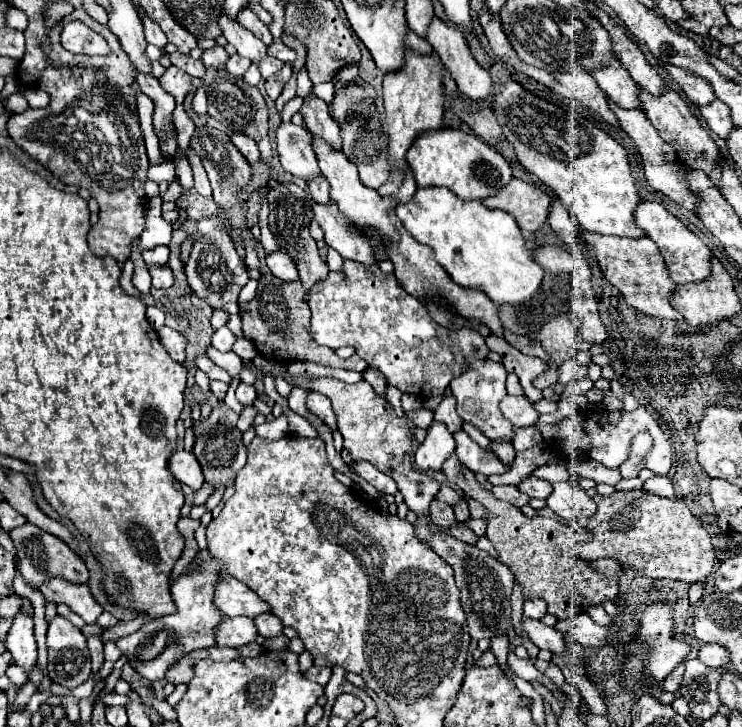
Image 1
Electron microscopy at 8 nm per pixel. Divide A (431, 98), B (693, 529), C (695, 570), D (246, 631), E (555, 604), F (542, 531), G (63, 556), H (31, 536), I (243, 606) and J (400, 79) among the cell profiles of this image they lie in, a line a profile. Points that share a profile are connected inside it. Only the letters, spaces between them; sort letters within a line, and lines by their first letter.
A J
B C
D
E F
G H
I

